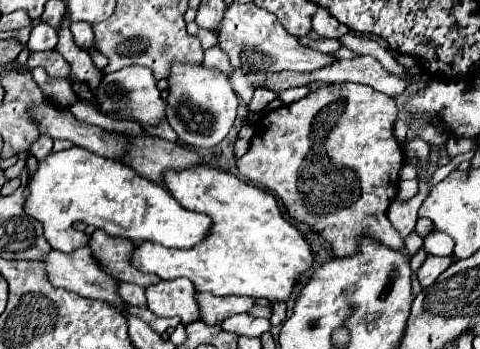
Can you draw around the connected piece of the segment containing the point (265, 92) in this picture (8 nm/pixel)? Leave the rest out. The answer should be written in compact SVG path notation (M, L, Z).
M255 89L255 95L253 95L251 103L247 105L247 109L253 111L253 113L261 113L261 111L267 109L267 105L269 105L275 97L277 97L277 93L271 91L271 89Z

